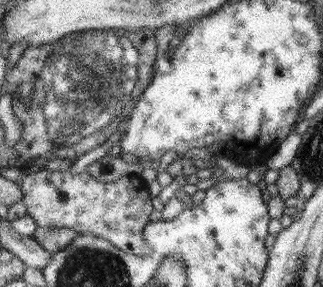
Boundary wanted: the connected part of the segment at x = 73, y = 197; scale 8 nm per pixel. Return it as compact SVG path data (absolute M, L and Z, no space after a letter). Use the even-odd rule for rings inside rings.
M39 170L26 175L20 183L23 197L20 200L27 213L42 228L74 229L78 234L94 235L112 243L118 250L146 256L152 252L144 240L144 227L155 218L151 199L154 195L146 183L137 176L137 171L122 175L113 183L97 181L88 171Z

